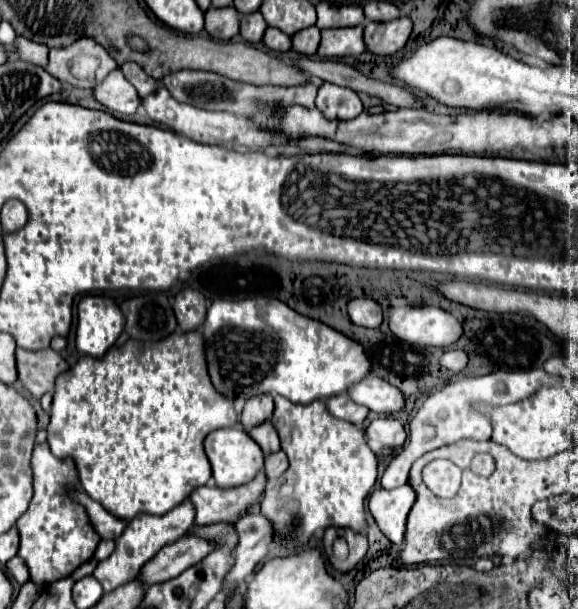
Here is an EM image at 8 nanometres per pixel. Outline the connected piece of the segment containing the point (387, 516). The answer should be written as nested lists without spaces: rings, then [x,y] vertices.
[[[410,484],[400,488],[376,488],[370,496],[370,512],[382,530],[382,534],[394,542],[402,544],[404,540],[404,528],[406,528],[406,516],[416,500],[416,494]]]

